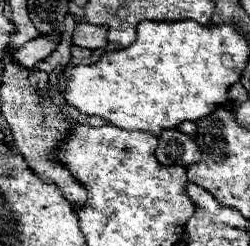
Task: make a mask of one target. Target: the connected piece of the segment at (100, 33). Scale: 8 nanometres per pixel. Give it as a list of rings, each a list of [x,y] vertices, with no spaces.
[[[80,22],[74,30],[72,42],[76,46],[92,48],[92,50],[94,48],[104,48],[108,44],[106,32],[108,32],[108,28],[104,28],[104,26],[94,26],[94,24],[88,24],[88,22]]]

